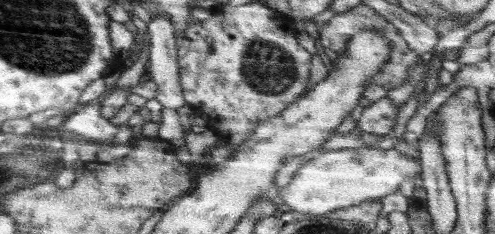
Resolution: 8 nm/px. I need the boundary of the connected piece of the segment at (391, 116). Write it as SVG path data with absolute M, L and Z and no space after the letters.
M383 97L369 107L356 112L356 128L360 131L385 136L394 130L397 124L399 107L394 106L390 98Z

